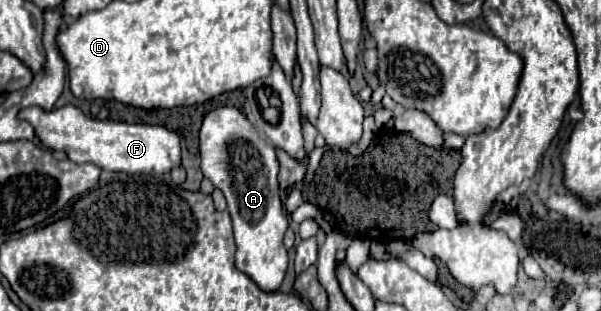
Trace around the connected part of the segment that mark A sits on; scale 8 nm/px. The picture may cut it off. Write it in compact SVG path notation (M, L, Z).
M223 106L211 110L203 118L199 130L199 154L203 176L209 178L227 200L237 244L237 270L245 272L261 290L275 292L281 286L287 270L283 234L289 226L279 198L279 160L275 148L257 134L255 126L239 108Z

